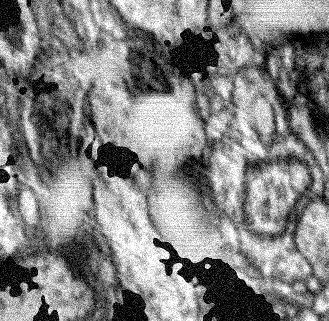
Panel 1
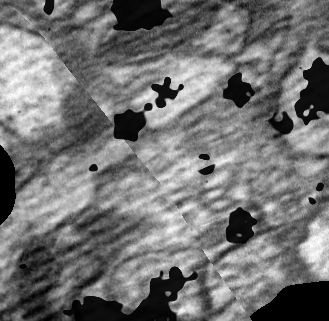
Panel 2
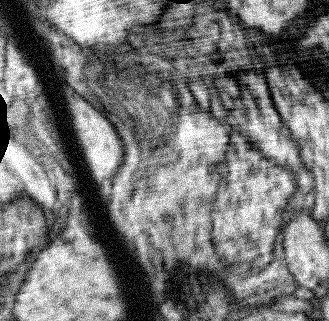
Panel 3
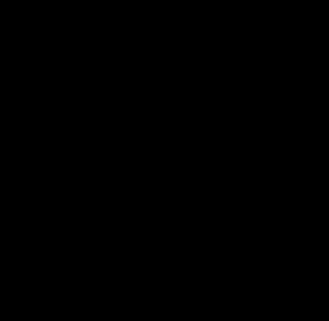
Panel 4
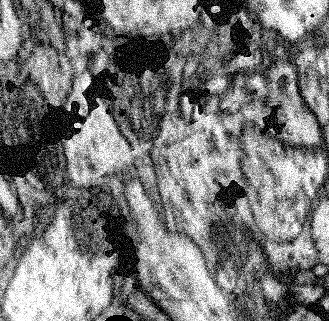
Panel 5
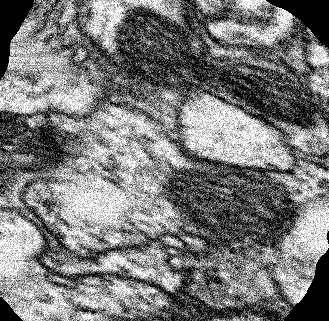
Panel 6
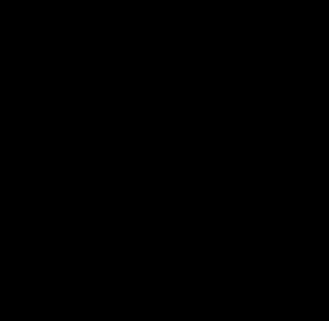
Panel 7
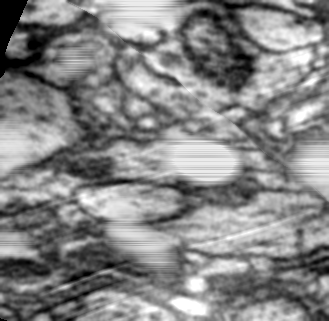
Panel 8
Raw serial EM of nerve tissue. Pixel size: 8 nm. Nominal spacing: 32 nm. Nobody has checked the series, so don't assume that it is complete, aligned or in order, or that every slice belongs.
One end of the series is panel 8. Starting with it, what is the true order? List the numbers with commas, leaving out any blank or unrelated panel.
8, 1, 2, 5, 3, 6

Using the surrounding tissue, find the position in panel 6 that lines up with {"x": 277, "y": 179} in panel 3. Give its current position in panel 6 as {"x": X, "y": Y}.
{"x": 86, "y": 249}

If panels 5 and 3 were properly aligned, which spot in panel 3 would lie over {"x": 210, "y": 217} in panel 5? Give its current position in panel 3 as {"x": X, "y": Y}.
{"x": 164, "y": 251}

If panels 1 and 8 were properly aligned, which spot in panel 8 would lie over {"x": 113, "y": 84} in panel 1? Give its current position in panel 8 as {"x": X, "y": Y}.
{"x": 88, "y": 197}

